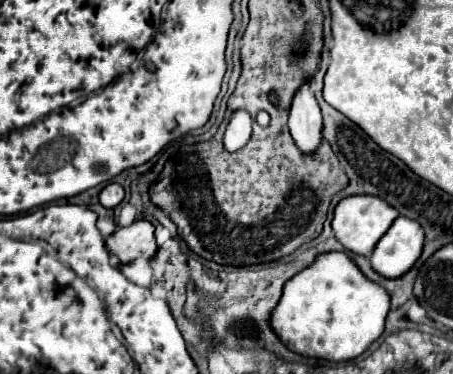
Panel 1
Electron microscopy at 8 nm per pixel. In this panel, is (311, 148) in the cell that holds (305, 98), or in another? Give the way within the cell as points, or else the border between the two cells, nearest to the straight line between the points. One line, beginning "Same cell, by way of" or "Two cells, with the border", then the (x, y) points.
Same cell, by way of (304, 123)

